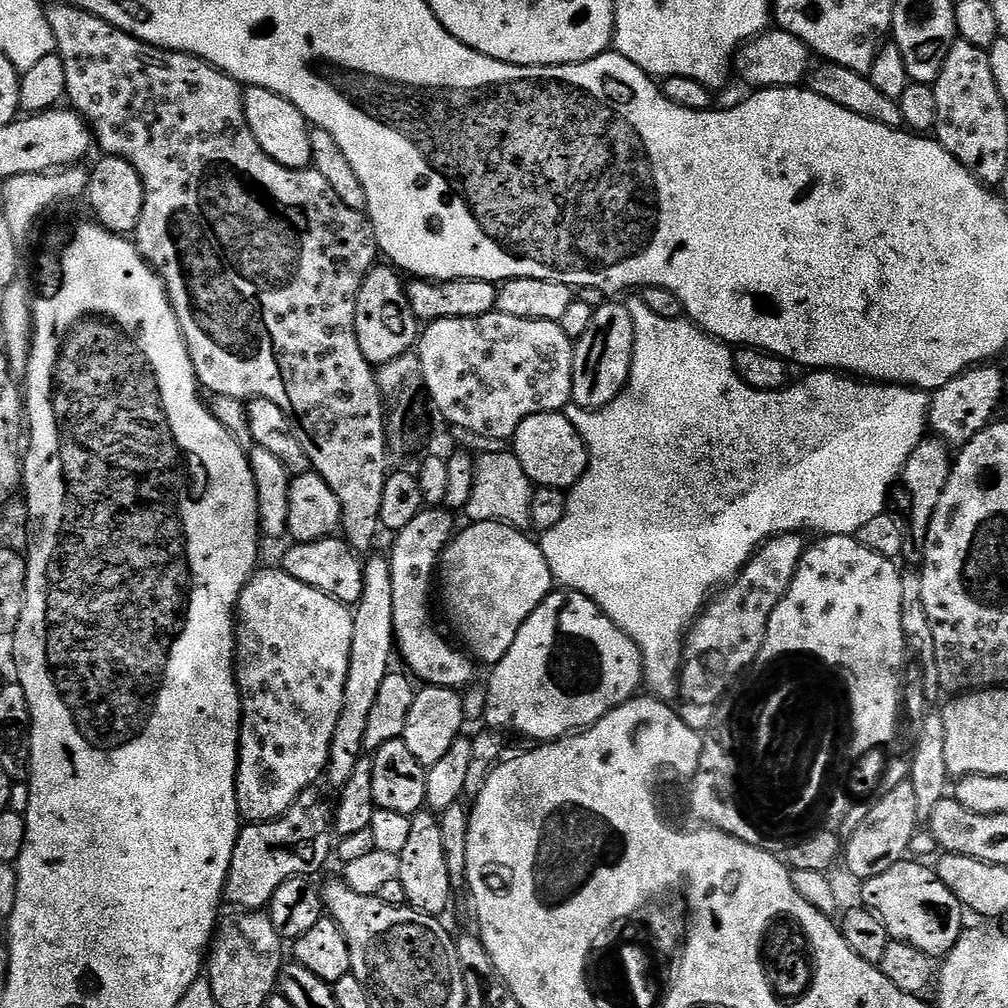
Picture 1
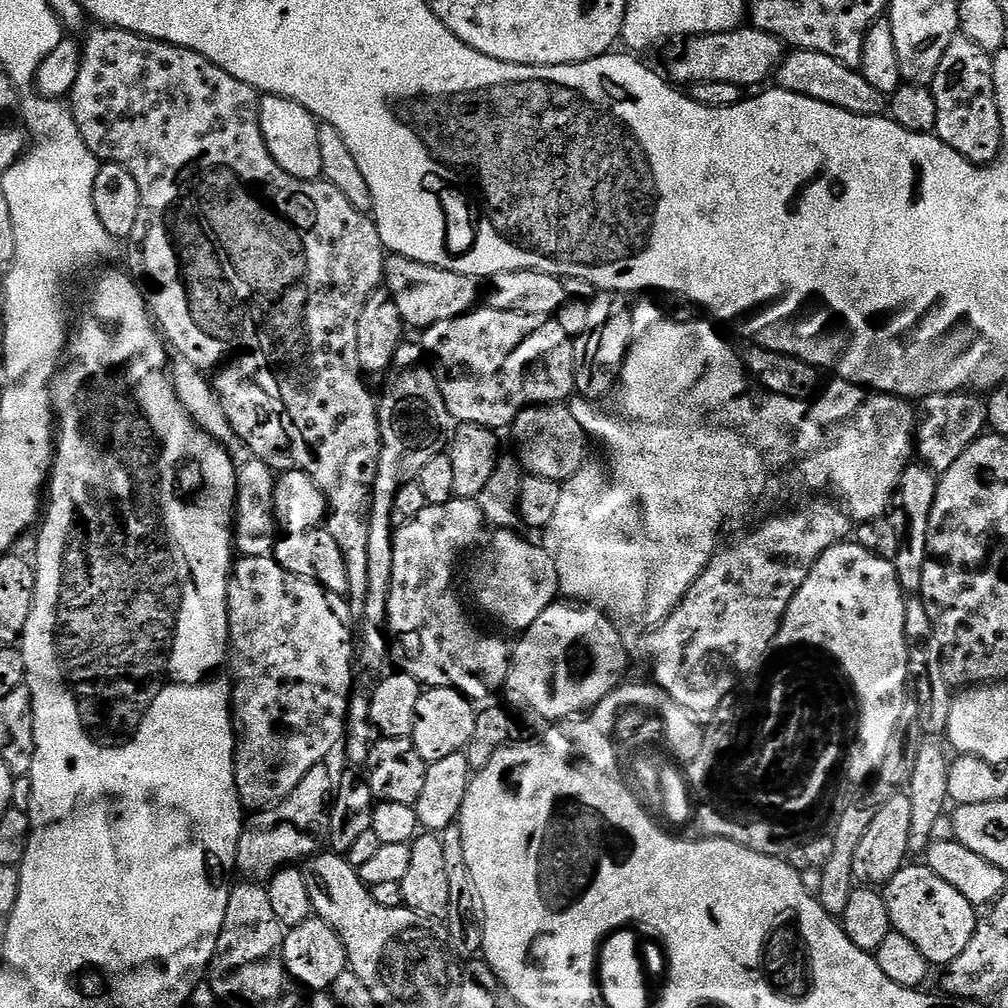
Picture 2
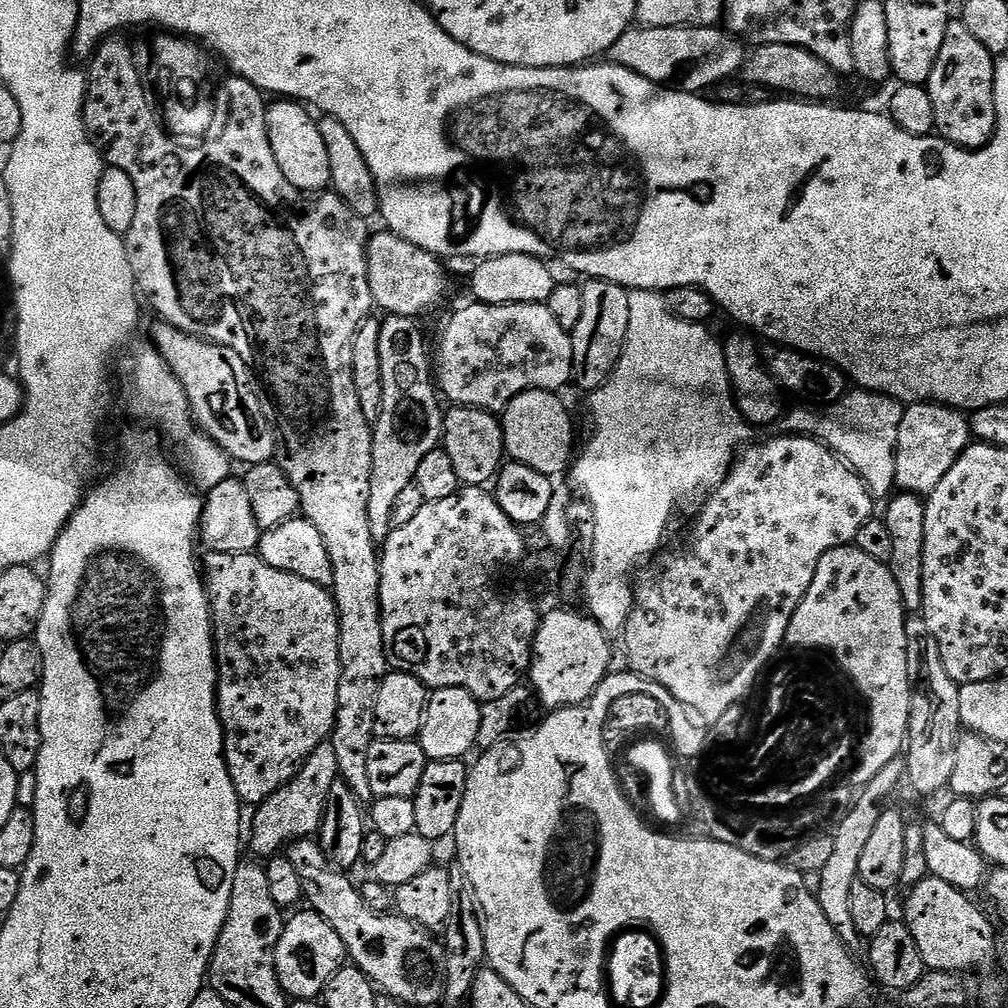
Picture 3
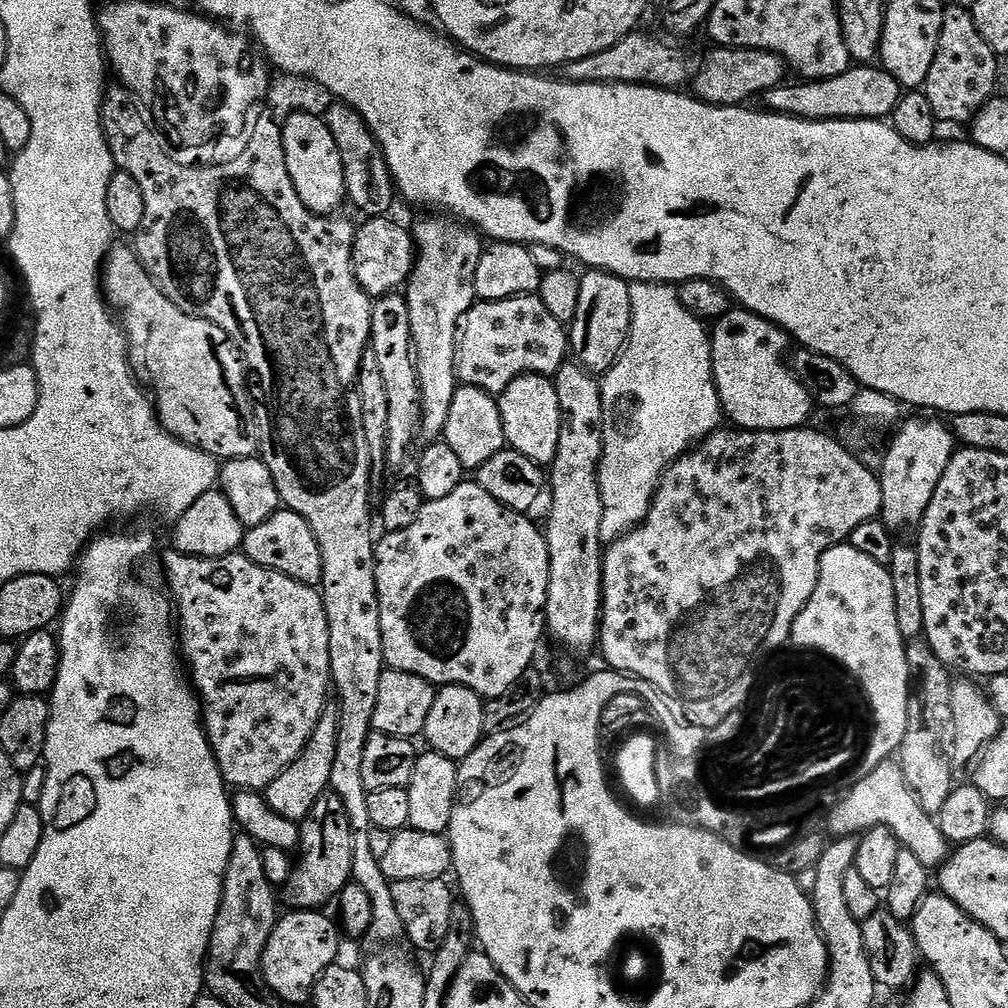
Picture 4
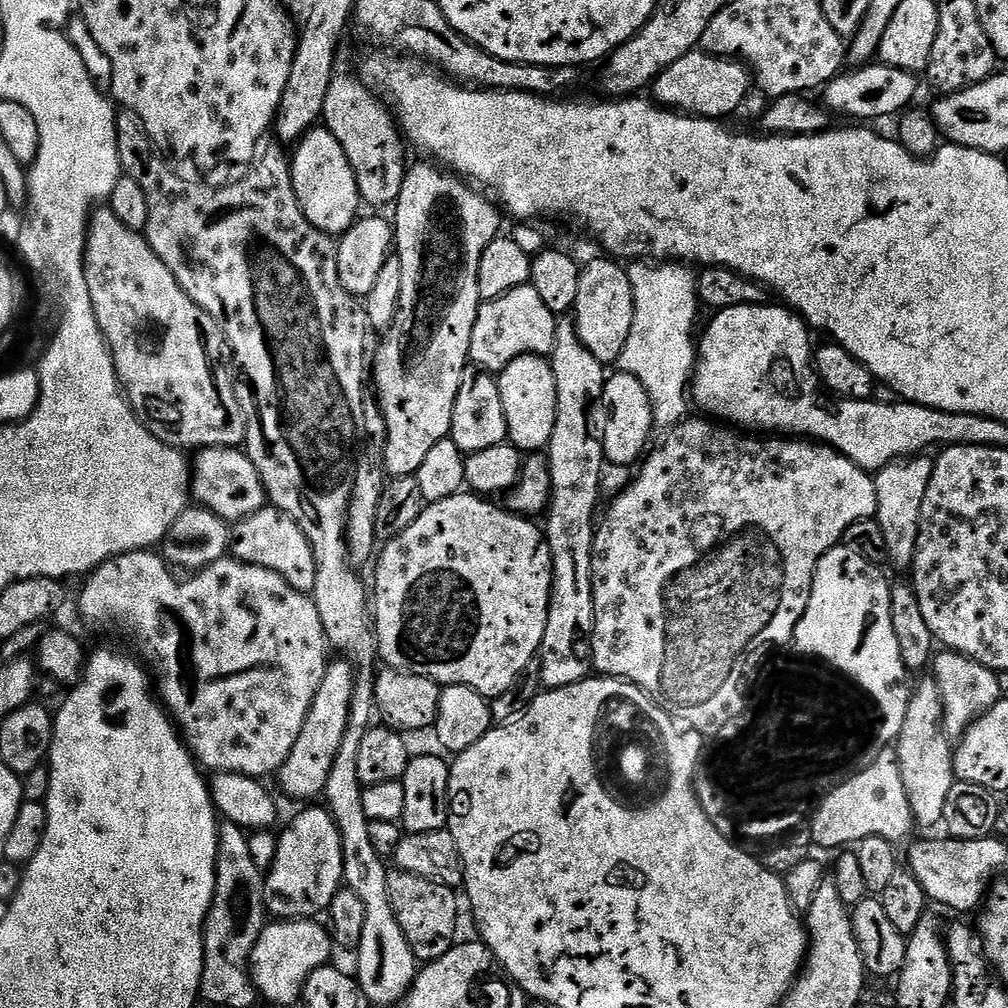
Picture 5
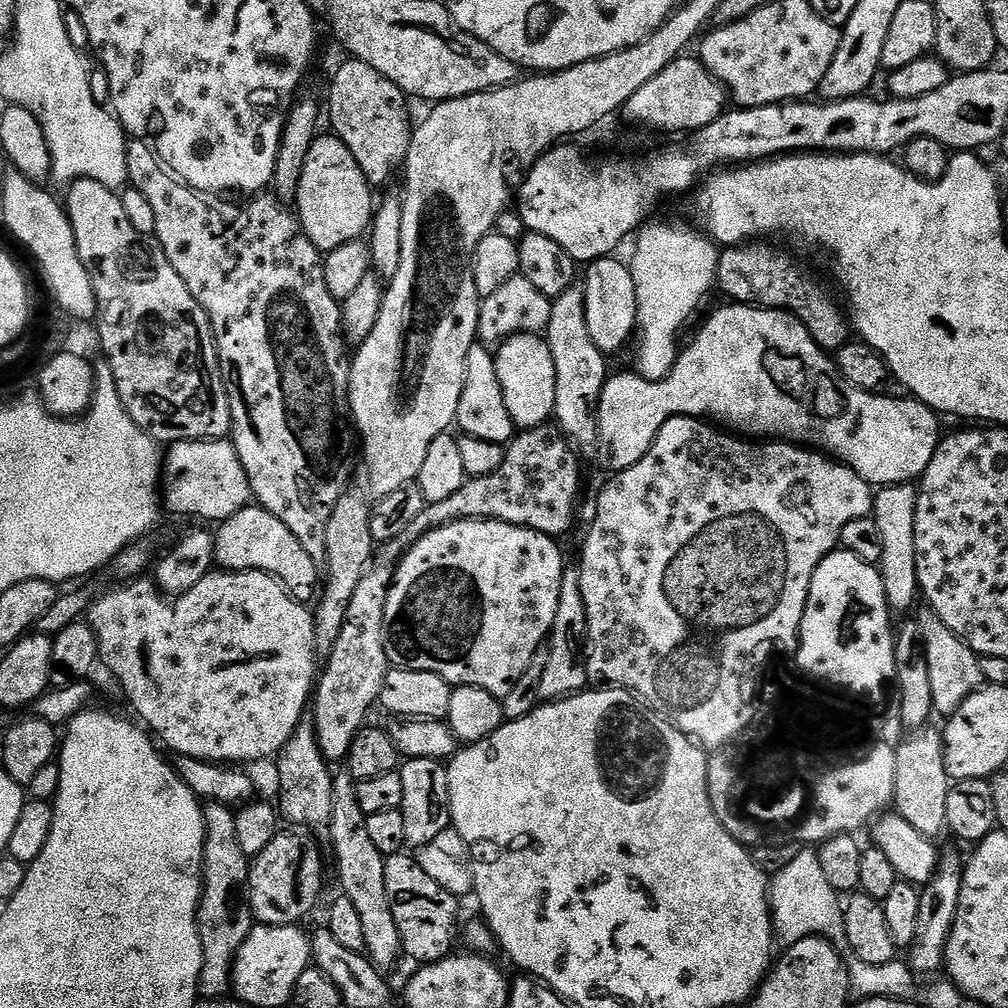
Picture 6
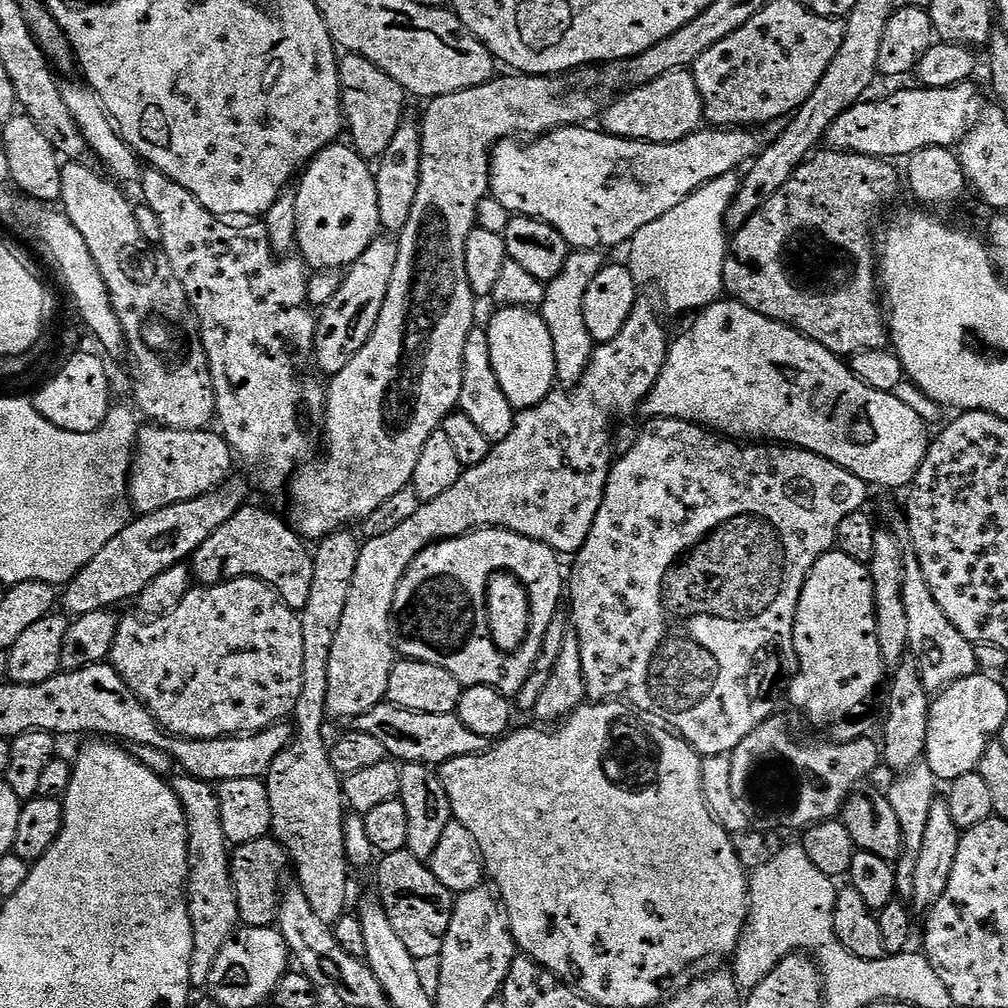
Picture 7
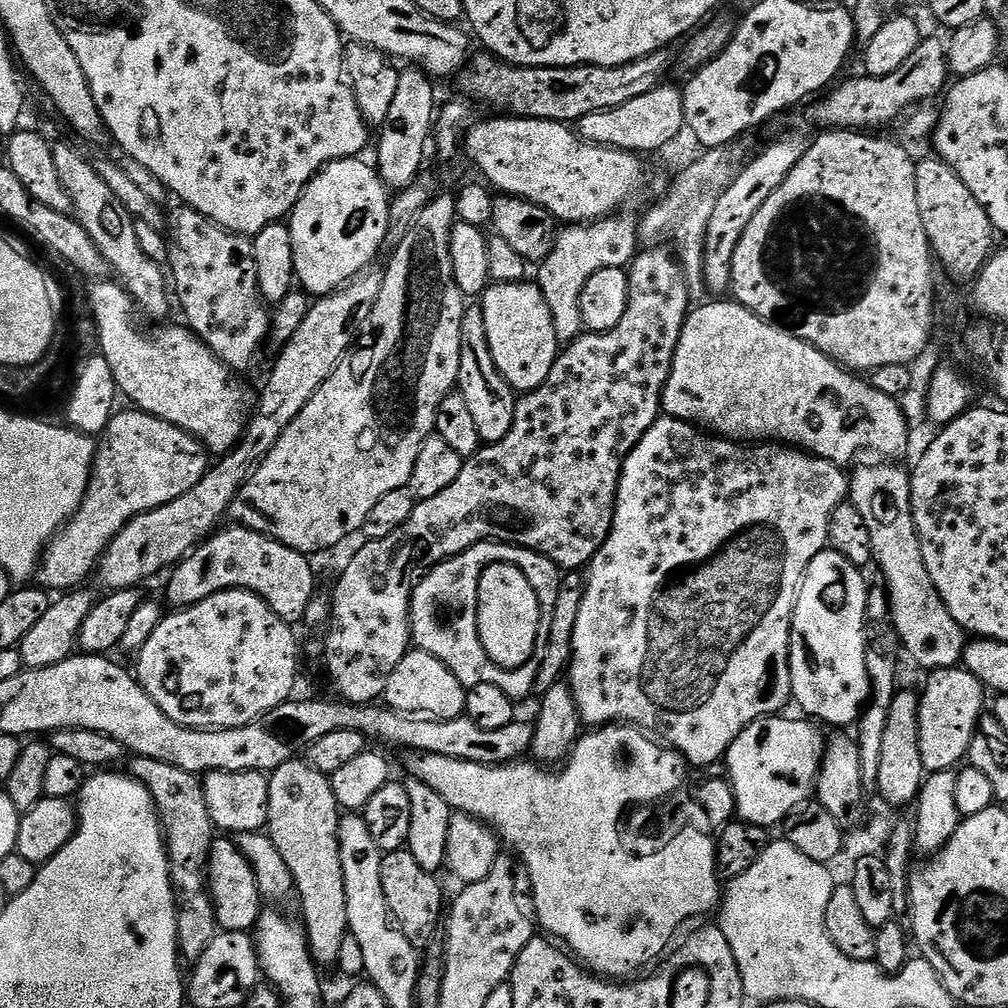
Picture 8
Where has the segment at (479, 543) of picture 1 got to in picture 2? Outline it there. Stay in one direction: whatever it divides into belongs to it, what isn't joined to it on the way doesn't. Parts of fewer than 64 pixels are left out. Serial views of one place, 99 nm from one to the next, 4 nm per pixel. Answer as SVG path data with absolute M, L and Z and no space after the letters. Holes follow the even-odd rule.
M497 529L485 546L478 566L472 578L472 590L479 606L500 625L506 629L522 634L538 620L543 610L557 601L560 591L558 570L555 569L554 560L543 545L532 543L517 531Z

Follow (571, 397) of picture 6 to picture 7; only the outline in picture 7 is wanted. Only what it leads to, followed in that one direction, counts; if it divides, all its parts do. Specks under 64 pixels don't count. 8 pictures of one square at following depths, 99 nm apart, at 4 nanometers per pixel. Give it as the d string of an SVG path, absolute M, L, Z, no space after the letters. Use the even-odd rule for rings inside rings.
M600 250L569 251L562 270L558 270L553 280L547 281L544 289L542 315L554 342L556 378L564 386L575 386L580 381L592 357L594 341L590 330L586 330L586 318L582 318L582 302L586 302L590 282L594 282L594 277L604 269L606 257L603 255L605 253Z

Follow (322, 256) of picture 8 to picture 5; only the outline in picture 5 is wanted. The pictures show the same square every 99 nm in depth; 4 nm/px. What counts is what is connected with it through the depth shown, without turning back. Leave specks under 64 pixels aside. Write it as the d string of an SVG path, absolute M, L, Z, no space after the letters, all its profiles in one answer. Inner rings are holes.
M317 126L300 139L293 152L296 153L290 156L292 185L302 206L302 214L306 214L308 221L318 230L333 238L339 237L351 224L356 223L362 209L358 182L354 178L354 170L350 170L346 150L338 146L338 138L334 138L327 128Z

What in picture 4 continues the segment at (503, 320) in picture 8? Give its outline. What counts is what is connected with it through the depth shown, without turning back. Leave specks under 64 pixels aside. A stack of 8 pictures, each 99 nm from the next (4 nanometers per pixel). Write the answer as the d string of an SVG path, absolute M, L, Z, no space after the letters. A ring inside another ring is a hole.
M519 376L506 386L498 399L507 447L518 454L526 454L526 458L536 464L550 466L554 462L554 454L558 454L558 434L564 417L558 406L555 383L546 376Z

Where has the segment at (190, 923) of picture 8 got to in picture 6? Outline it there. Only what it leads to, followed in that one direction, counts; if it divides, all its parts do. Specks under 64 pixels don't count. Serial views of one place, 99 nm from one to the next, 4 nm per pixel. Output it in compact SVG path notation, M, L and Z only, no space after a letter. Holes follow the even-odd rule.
M203 805L204 811L204 867L200 904L196 907L196 925L202 942L202 970L199 995L206 1000L222 1000L232 987L232 959L246 942L254 927L252 912L244 895L248 886L249 857L238 846L236 812L229 805Z

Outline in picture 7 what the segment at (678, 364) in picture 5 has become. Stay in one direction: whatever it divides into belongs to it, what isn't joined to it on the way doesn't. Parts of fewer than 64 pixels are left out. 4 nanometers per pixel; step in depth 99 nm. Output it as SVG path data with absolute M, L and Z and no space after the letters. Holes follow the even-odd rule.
M735 171L706 182L694 190L686 202L662 214L662 218L650 222L650 226L642 226L642 230L632 236L627 249L628 273L637 282L656 280L661 294L668 299L670 311L699 309L721 299L724 292L724 260L728 256L730 243L726 217L740 182L741 177Z

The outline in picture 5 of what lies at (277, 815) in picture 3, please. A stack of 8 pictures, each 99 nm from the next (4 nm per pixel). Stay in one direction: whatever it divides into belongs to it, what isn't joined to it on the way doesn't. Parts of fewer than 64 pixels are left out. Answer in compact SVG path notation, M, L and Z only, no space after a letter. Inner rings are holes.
M343 658L333 659L324 672L322 684L318 686L318 694L314 694L310 714L306 714L306 722L302 726L302 734L298 734L298 742L294 742L290 758L286 758L278 773L280 788L290 799L312 802L315 796L323 797L326 778L330 778L334 758L342 746L342 734L346 734L348 729L350 698L354 694L355 685L353 665Z

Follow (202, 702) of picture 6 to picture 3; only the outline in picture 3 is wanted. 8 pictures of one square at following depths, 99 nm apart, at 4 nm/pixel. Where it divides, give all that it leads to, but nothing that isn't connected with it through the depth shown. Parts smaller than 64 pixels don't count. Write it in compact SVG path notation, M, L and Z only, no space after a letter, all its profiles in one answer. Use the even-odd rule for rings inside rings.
M208 552L202 560L204 588L208 591L208 610L212 614L212 630L216 649L216 709L220 715L220 724L224 728L224 761L228 764L228 773L234 782L234 790L238 798L245 804L258 806L270 794L274 794L314 754L319 744L325 743L334 730L334 722L338 714L338 678L340 677L340 619L336 613L336 601L331 591L314 582L306 582L306 578L298 578L286 570L274 570L274 566L266 566L258 554L251 552Z

